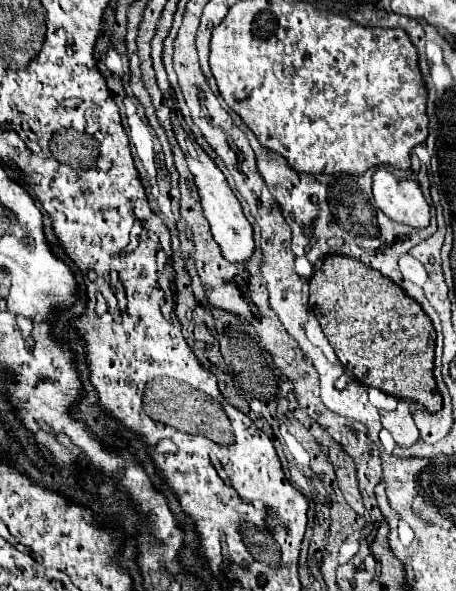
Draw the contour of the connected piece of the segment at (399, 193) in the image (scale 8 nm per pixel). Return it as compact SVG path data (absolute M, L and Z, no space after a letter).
M379 169L373 177L373 197L389 219L417 229L429 225L429 203L417 181L397 179L387 169Z

